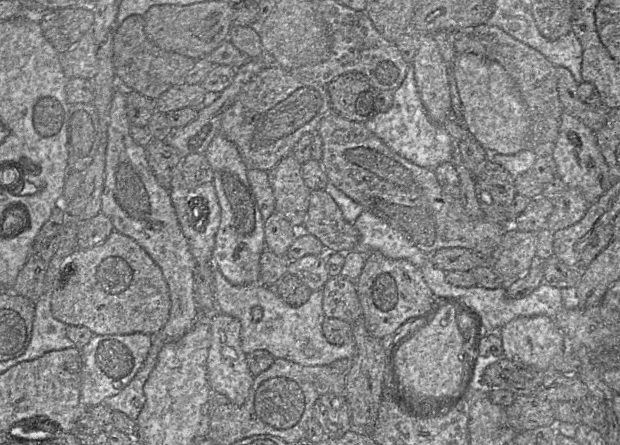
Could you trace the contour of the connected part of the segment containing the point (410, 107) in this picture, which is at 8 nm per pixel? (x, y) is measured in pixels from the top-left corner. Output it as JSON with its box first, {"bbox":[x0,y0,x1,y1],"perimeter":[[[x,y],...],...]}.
{"bbox":[364,65,457,170],"perimeter":[[[413,65],[401,85],[394,90],[393,103],[386,112],[378,112],[364,123],[366,128],[380,138],[391,150],[420,167],[435,170],[444,162],[452,162],[457,145],[445,128],[431,121],[422,103],[415,80]]]}

